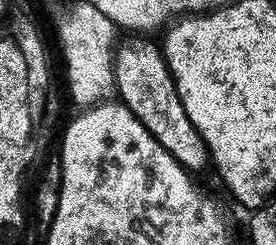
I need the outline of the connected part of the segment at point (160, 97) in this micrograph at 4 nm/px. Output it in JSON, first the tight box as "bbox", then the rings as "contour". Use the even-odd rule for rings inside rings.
{"bbox":[112,36,210,172],"contour":[[[128,36],[121,41],[114,51],[112,71],[116,81],[114,90],[119,101],[123,102],[138,120],[142,120],[142,128],[174,156],[189,172],[209,169],[210,159],[208,145],[202,140],[198,128],[186,116],[186,108],[182,108],[182,100],[178,96],[178,88],[172,79],[170,68],[164,59],[164,51],[159,45],[147,42],[144,36]]]}

